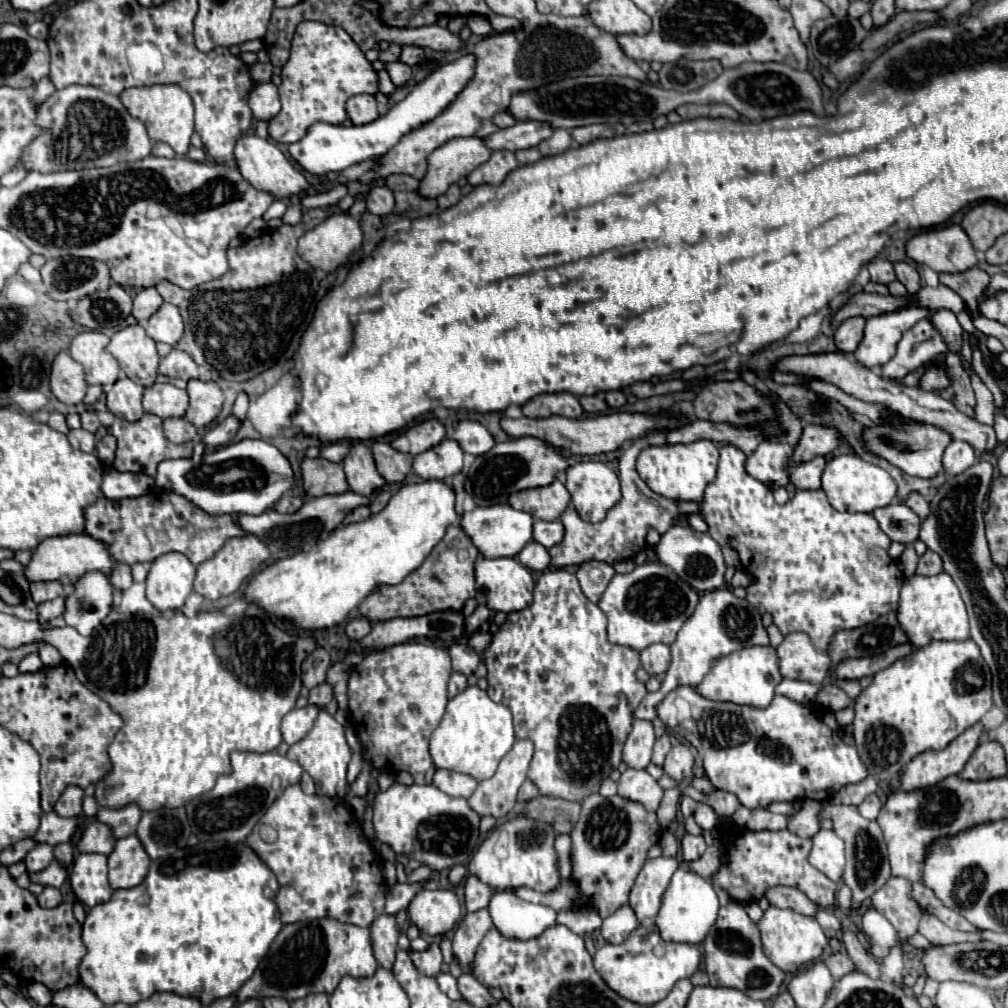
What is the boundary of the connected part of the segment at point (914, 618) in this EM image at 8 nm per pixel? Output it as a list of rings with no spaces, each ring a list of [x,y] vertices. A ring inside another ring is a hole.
[[[939,573],[933,577],[907,577],[901,589],[897,619],[903,631],[907,631],[909,641],[917,647],[925,647],[931,641],[965,641],[969,637],[969,619],[965,603],[947,573]]]

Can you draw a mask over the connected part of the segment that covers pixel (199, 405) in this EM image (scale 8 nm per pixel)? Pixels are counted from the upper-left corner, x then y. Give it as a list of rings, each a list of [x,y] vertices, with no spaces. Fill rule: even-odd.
[[[191,379],[187,383],[189,393],[189,409],[185,419],[195,427],[207,427],[221,413],[223,407],[223,391],[215,381],[199,381]]]

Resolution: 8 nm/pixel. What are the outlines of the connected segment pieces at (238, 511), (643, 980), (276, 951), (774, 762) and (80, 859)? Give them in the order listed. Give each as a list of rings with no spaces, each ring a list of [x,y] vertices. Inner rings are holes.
[[[243,439],[227,445],[227,449],[203,455],[195,467],[191,459],[165,459],[157,467],[155,485],[163,491],[175,491],[191,503],[199,503],[207,515],[259,515],[271,507],[293,487],[293,469],[289,461],[263,439]]]
[[[641,925],[625,943],[605,943],[601,949],[597,949],[593,959],[597,973],[615,993],[639,1005],[653,1005],[665,999],[679,979],[687,979],[699,969],[701,951],[691,943],[663,941],[655,925]]]
[[[313,919],[285,925],[271,943],[255,975],[237,991],[237,1003],[259,997],[301,999],[309,993],[331,995],[345,975],[371,977],[377,971],[377,959],[371,945],[371,929],[335,919]]]
[[[677,687],[675,691],[667,693],[663,703],[659,703],[655,707],[657,711],[657,717],[677,735],[683,735],[695,749],[697,753],[701,755],[703,759],[703,767],[705,767],[705,773],[707,777],[711,779],[713,785],[717,785],[719,789],[723,791],[729,791],[733,795],[739,797],[741,805],[747,807],[747,809],[757,809],[757,807],[767,807],[769,803],[773,801],[801,801],[801,799],[811,799],[811,801],[827,801],[831,799],[833,793],[837,793],[839,789],[843,789],[845,785],[851,785],[851,783],[859,783],[867,777],[867,769],[863,767],[863,761],[859,759],[859,753],[855,751],[855,747],[851,745],[845,745],[843,739],[841,739],[841,729],[835,721],[835,715],[831,711],[823,711],[823,707],[805,707],[805,705],[799,705],[783,695],[775,695],[775,699],[771,701],[769,707],[765,709],[757,709],[757,707],[741,707],[741,705],[735,705],[735,703],[721,703],[721,701],[709,701],[701,695],[697,695],[697,691],[693,687]]]
[[[79,853],[73,861],[73,869],[69,875],[71,889],[85,907],[95,907],[105,903],[113,889],[107,881],[107,857],[97,853]]]

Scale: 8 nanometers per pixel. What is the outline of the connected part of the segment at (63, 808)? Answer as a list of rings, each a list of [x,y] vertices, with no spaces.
[[[67,787],[59,801],[55,803],[55,811],[61,817],[79,817],[83,813],[83,789],[81,787]]]

